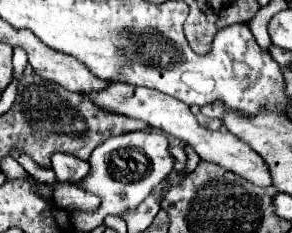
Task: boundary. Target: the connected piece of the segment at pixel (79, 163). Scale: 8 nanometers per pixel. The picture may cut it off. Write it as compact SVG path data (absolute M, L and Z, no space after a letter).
M52 156L52 170L56 172L56 178L60 182L74 182L74 180L80 180L88 174L90 170L90 164L84 162L84 160L78 160L76 156Z

